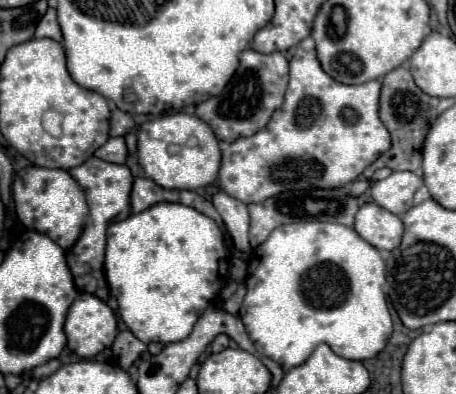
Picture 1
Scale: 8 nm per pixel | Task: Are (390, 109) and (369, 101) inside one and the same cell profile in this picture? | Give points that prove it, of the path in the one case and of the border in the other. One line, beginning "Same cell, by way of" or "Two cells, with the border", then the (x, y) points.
Two cells, with the border (361, 177), (369, 165), (372, 165), (383, 153), (386, 153), (392, 147), (391, 134), (379, 117), (382, 89), (381, 79)

